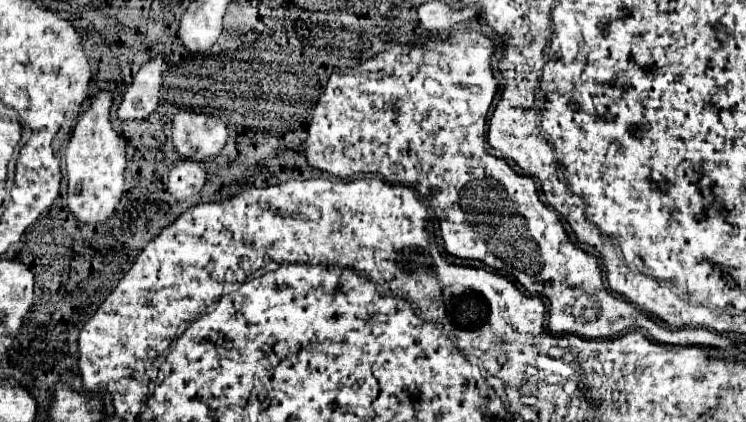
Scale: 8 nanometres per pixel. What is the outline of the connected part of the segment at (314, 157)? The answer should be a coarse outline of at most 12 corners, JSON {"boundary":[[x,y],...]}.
{"boundary":[[472,28],[334,72],[306,162],[410,184],[448,254],[548,330],[724,346],[604,288],[530,176],[486,152]]}

